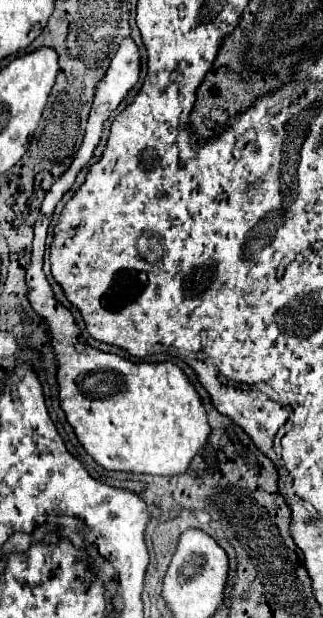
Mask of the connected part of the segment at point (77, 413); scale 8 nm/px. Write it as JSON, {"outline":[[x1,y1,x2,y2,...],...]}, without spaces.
{"outline":[[126,37,120,45,118,51,114,53,114,57,110,59,110,67,104,73,104,77,98,81,96,85,96,93,94,93,94,101,92,101,92,109,88,115,88,125,86,125,86,135,82,139,80,149,76,151,76,157,72,161,72,165,54,181,54,185,50,187,50,191,46,193,42,207,40,207,40,215,36,219,34,225,34,243,32,243,32,257,30,257,30,265,26,269,26,285,28,285,28,301,32,305,32,309,36,311,36,315,44,321,44,327,50,335,50,347,54,349,54,357,56,357,56,381,58,381,58,399,60,399,60,407,66,413,66,421,72,425,80,445,86,449,86,453,104,469,108,471,126,471,126,473,150,473,150,475,178,475,184,473,190,465,190,461,194,459,194,455,206,445,206,439,210,435,210,427,206,423,206,411,204,405,200,403,200,397,196,393,196,389,190,385,188,377,184,375,184,371,180,371,180,367,176,367,174,363,132,363,124,357,118,355,92,355,92,347,88,347,82,339,80,339,80,329,74,323,72,313,62,307,52,293,50,283,46,281,44,273,42,273,42,257,44,257,44,249,46,249,46,235,48,235,48,225,54,213,56,203,62,199,62,195,72,187,78,171,92,159,92,153,98,145,98,141,92,141,92,131,94,133,102,133,104,129,104,121,110,113,114,113,118,109,118,105,124,101,124,97,128,95,128,91,136,85,140,75,140,51,136,47,136,43,132,41,132,37]]}

